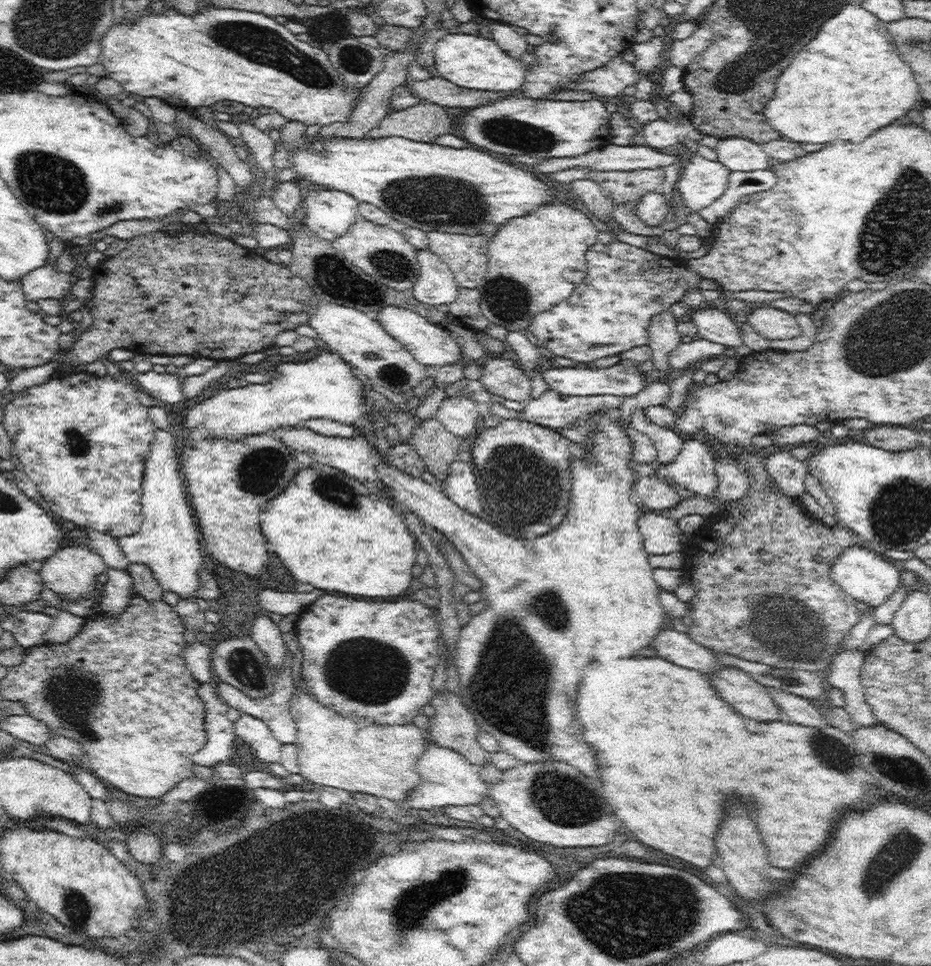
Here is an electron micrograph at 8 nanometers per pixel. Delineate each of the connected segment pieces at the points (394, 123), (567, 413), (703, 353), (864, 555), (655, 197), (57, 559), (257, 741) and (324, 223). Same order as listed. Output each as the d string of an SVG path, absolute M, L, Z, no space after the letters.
M420 101L410 108L389 112L367 138L402 136L415 142L436 143L438 136L455 130L443 106Z
M550 388L538 398L531 398L519 418L548 428L568 428L581 416L606 410L615 412L622 403L622 396L568 396Z
M706 339L690 343L681 342L670 354L669 360L672 368L684 370L697 366L706 359L710 360L720 356L725 348L724 345Z
M853 545L844 547L842 552L834 559L830 576L832 580L842 587L854 600L864 602L873 609L884 603L887 598L900 586L900 564L887 562L878 552L866 546Z
M674 190L673 197L670 199L666 197L664 193L658 191L652 191L645 194L636 202L636 208L634 211L638 218L642 219L648 226L657 226L662 224L665 219L668 208L674 208L674 206L681 206L680 196L678 191Z
M72 543L61 546L55 550L44 562L39 570L39 575L44 581L44 587L58 593L67 604L76 600L86 600L94 591L96 579L99 574L106 570L104 559L92 548L83 547L80 544Z
M241 712L233 725L236 740L248 746L254 757L260 761L269 761L270 764L280 760L283 744L274 738L262 719Z
M336 189L311 190L302 202L306 208L302 223L320 238L332 242L361 219L359 201Z

